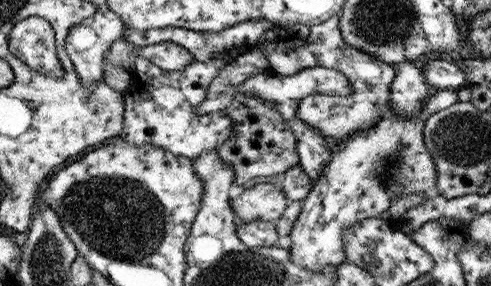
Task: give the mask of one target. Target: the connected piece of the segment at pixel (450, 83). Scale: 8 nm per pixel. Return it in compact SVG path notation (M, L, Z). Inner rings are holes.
M436 56L429 64L426 64L423 74L434 89L460 89L467 83L467 75L464 71L452 61L442 59L442 56Z

